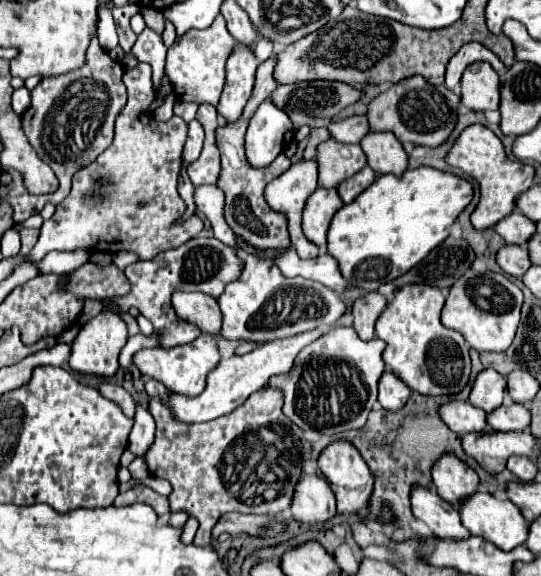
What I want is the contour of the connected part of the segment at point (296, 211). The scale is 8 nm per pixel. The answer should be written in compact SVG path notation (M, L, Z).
M315 160L293 164L287 172L283 172L275 180L271 180L267 184L267 188L265 188L265 200L271 206L271 210L279 210L279 214L287 214L287 226L289 226L289 234L291 234L291 246L297 250L297 254L301 258L315 258L319 254L319 248L313 242L309 242L303 236L303 232L301 232L301 212L303 212L305 200L311 196L311 192L315 188L317 188L317 164L315 164Z

